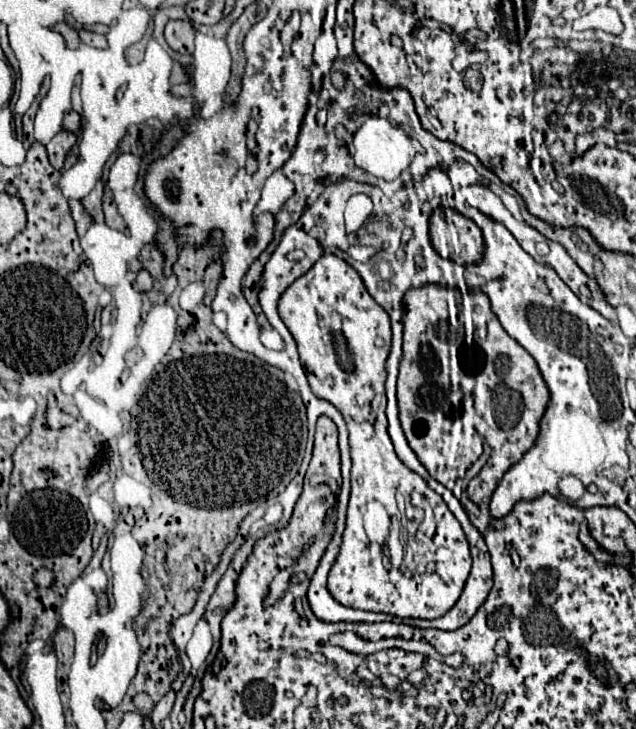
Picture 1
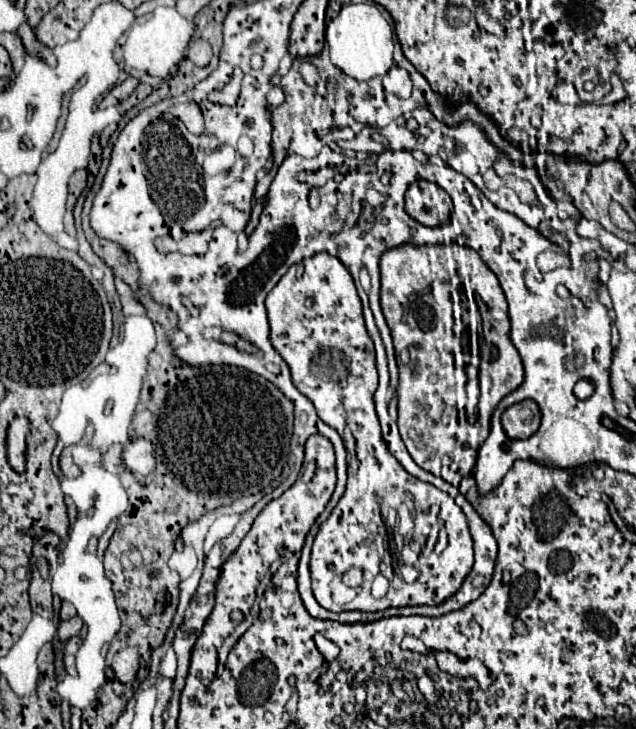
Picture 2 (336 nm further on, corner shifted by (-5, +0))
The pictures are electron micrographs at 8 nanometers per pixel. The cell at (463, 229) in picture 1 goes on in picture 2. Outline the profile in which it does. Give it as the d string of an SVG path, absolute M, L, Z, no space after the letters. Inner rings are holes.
M424 179L414 181L406 189L404 201L406 201L406 213L422 225L436 227L450 219L452 199L436 183Z

